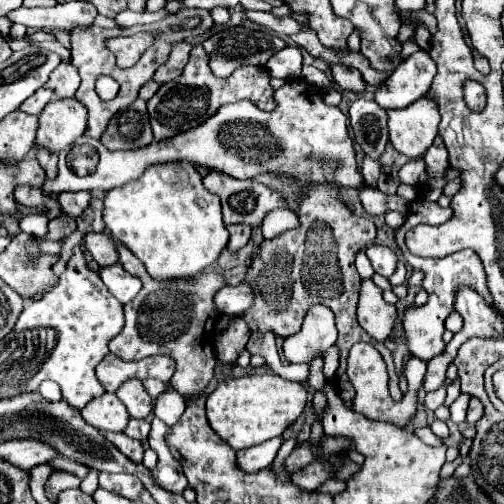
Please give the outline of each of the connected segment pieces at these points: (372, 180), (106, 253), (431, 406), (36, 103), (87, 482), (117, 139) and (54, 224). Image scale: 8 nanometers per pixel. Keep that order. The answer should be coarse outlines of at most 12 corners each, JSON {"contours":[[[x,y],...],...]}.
{"contours":[[[362,156],[362,176],[370,186],[376,186],[380,164]],[[106,234],[84,236],[86,250],[100,266],[118,262],[114,240]],[[444,388],[426,394],[424,406],[428,410],[436,408],[444,402]],[[40,88],[20,110],[28,114],[40,114],[52,100],[50,88]],[[90,470],[80,484],[80,490],[94,494],[98,488],[98,472]],[[136,98],[102,132],[108,150],[152,142],[146,102]],[[74,218],[50,220],[44,240],[60,240],[76,230]]]}

